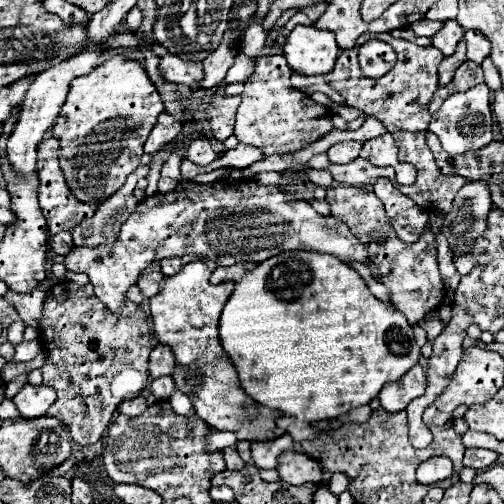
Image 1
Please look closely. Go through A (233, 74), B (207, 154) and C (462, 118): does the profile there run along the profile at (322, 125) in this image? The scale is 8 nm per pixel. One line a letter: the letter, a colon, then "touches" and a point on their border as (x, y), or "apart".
A: touches (251, 72)
B: apart
C: apart

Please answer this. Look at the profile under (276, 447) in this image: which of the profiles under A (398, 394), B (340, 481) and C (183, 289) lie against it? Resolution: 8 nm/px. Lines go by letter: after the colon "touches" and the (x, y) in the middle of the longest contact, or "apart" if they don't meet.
A: apart
B: apart
C: touches (264, 441)

